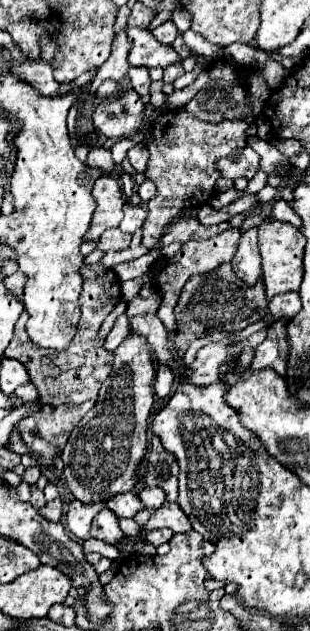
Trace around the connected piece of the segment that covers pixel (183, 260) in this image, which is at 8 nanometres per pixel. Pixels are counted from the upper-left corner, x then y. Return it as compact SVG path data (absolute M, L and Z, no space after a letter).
M223 231L223 233L219 233L215 237L209 237L209 239L187 241L175 257L169 257L169 259L161 257L159 259L157 267L151 271L153 273L153 285L161 295L161 305L159 305L155 315L163 321L163 325L169 333L177 333L177 321L175 321L173 309L177 305L181 287L189 281L189 277L199 275L199 273L209 273L209 271L221 267L221 263L229 263L233 259L235 251L237 251L237 243L239 243L239 235L235 231Z

